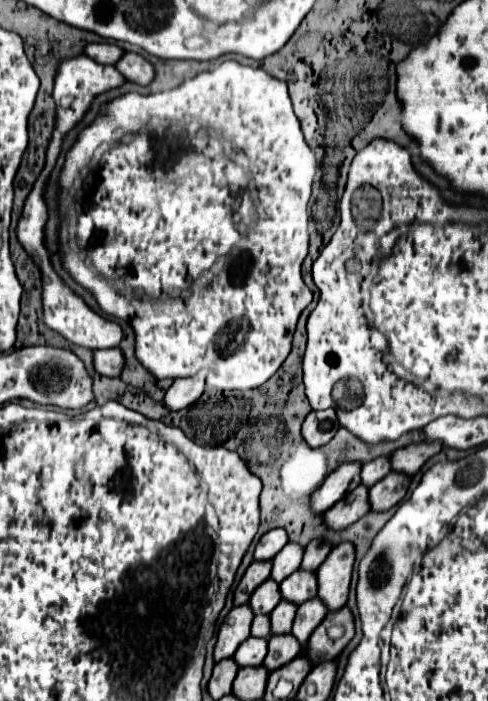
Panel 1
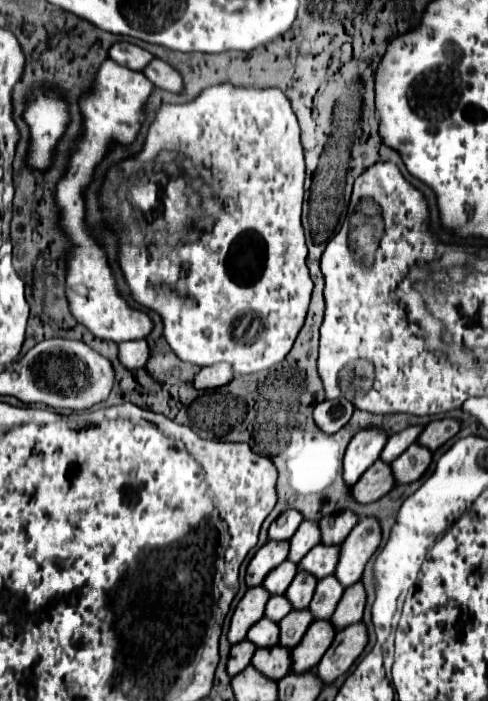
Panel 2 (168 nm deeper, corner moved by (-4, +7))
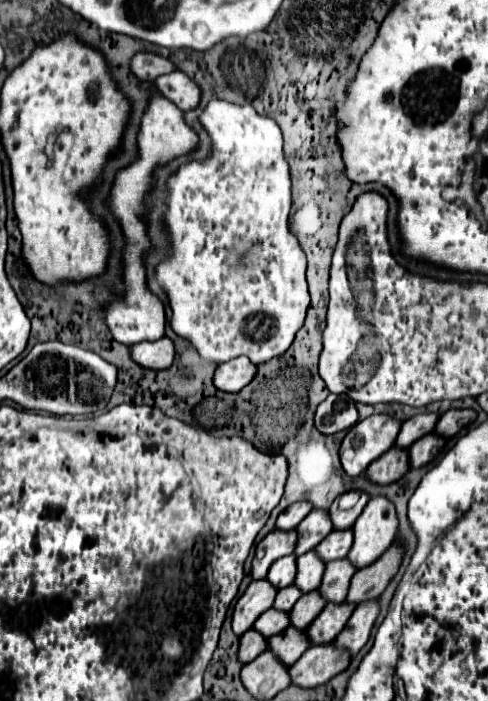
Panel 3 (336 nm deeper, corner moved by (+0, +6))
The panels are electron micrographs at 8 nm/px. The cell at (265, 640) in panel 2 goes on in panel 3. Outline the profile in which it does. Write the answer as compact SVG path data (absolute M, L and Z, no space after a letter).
M270 608L270 610L266 610L266 612L256 620L254 630L260 630L260 634L264 634L266 638L270 638L270 636L280 634L282 630L286 630L288 624L290 624L290 614L288 614L288 612Z

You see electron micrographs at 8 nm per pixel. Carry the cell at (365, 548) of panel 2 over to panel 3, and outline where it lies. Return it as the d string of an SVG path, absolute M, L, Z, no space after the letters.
M372 498L354 524L354 544L348 554L356 568L378 560L394 542L398 532L398 516L394 504L384 498Z

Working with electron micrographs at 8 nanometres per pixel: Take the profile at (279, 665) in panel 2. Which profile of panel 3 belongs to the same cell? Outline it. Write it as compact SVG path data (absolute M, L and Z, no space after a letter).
M288 626L284 632L268 638L268 648L280 658L280 662L292 666L310 648L310 640L306 632Z

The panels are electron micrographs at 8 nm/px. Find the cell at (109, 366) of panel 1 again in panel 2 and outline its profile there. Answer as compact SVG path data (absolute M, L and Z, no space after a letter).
M144 339L140 341L124 341L118 343L118 359L126 369L140 369L148 361L148 345Z

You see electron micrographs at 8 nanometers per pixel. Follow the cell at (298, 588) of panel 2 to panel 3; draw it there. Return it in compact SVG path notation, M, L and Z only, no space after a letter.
M314 550L298 556L298 574L296 574L296 586L302 592L310 592L316 590L322 582L322 574L324 574L326 564L318 558L318 554Z

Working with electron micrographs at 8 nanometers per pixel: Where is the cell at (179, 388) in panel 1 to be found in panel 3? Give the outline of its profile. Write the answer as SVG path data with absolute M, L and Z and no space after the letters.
M238 356L218 366L214 374L214 386L222 392L240 392L252 382L258 368L246 356Z

